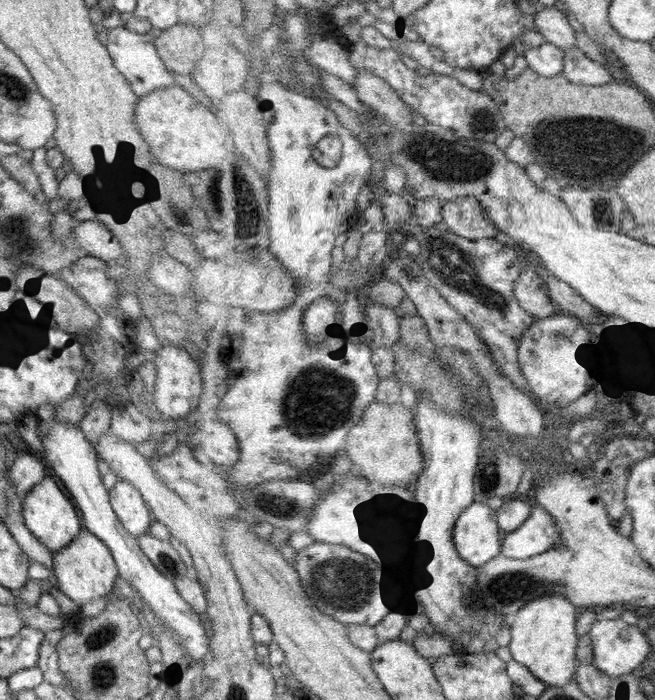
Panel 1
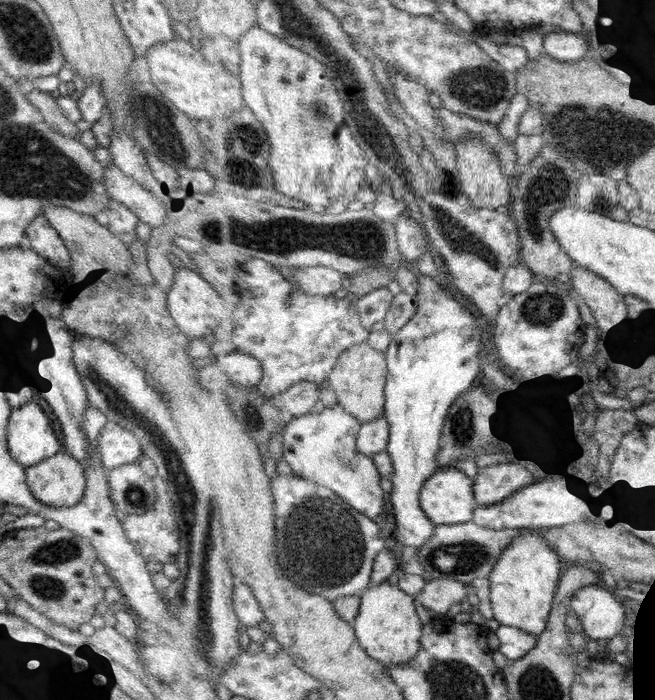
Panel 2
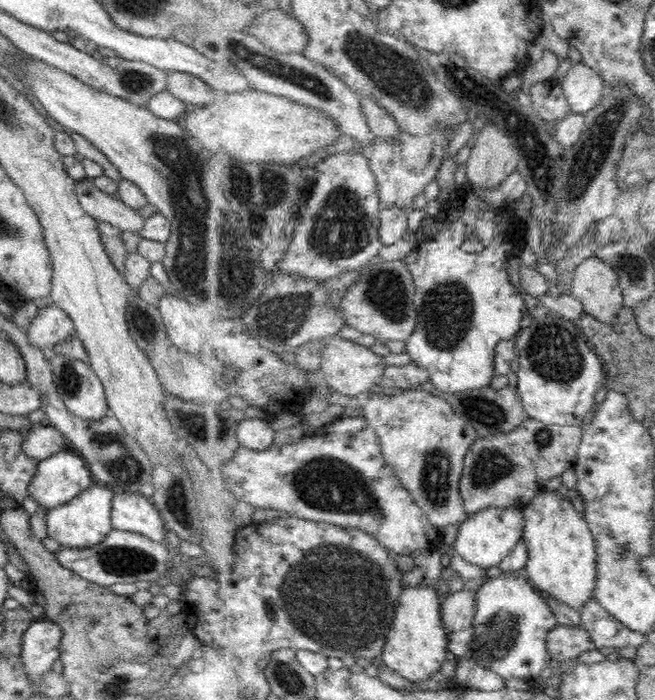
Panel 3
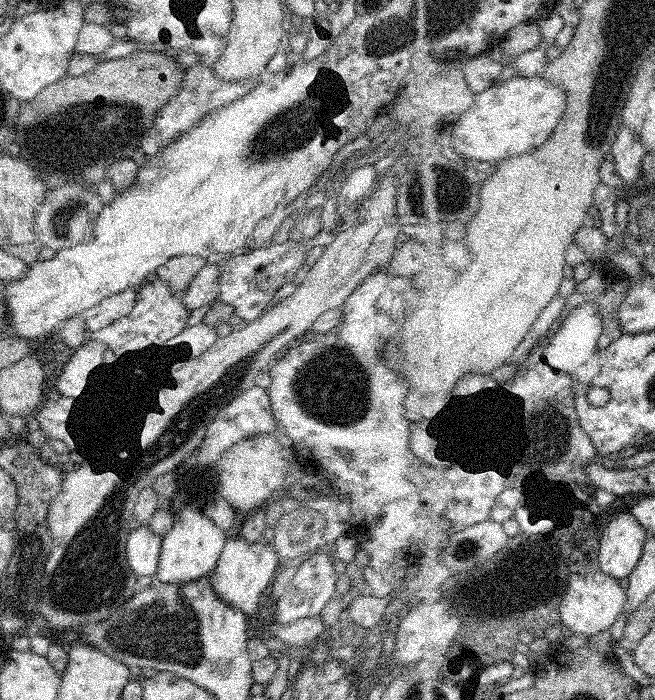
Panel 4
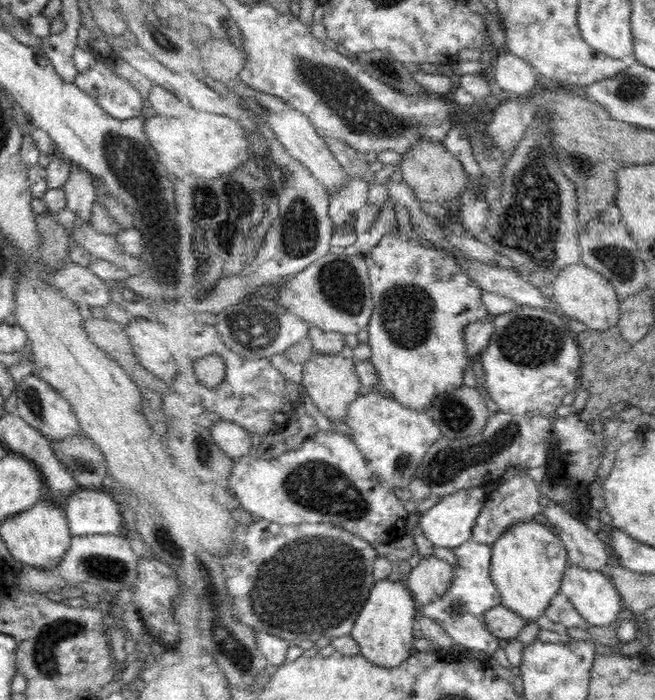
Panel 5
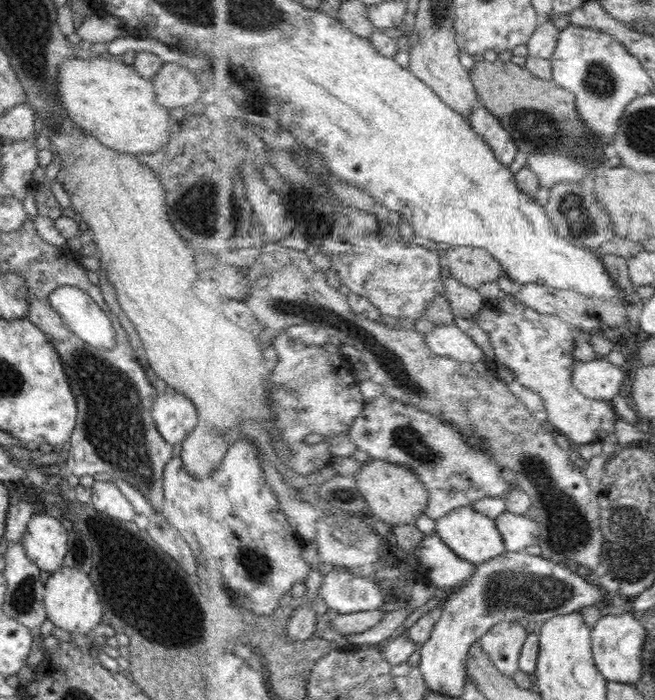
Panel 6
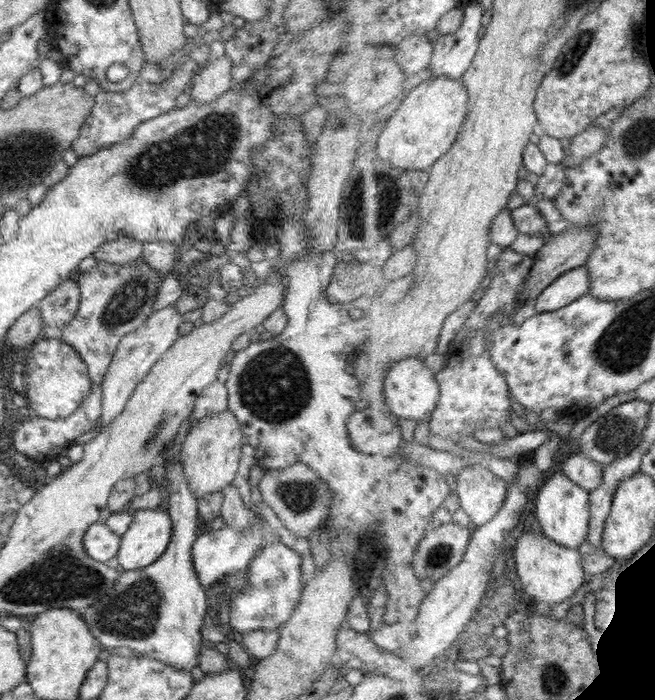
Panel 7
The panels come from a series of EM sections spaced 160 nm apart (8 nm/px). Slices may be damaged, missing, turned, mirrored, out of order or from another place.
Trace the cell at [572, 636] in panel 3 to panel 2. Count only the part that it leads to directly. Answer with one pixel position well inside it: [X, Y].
[439, 595]

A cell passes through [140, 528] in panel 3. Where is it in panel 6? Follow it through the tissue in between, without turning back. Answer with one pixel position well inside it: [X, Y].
[105, 496]

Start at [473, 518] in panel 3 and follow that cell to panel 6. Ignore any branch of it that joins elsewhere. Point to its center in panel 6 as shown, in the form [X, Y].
[475, 538]

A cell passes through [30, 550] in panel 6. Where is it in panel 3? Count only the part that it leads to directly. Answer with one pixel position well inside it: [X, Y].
[58, 479]

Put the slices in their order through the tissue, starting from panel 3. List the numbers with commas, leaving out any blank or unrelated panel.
3, 5, 2, 1, 7, 4, 6

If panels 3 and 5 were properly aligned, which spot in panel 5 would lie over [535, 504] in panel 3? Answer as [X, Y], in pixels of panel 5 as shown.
[496, 491]

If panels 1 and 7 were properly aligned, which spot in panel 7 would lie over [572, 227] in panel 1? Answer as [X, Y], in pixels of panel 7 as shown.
[12, 243]

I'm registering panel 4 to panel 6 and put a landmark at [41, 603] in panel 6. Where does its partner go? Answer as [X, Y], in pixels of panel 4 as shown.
[624, 623]

